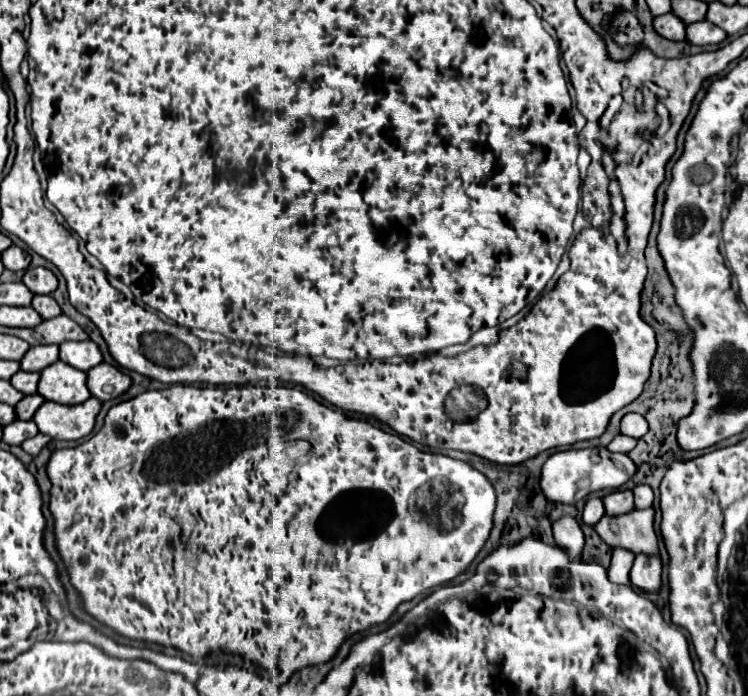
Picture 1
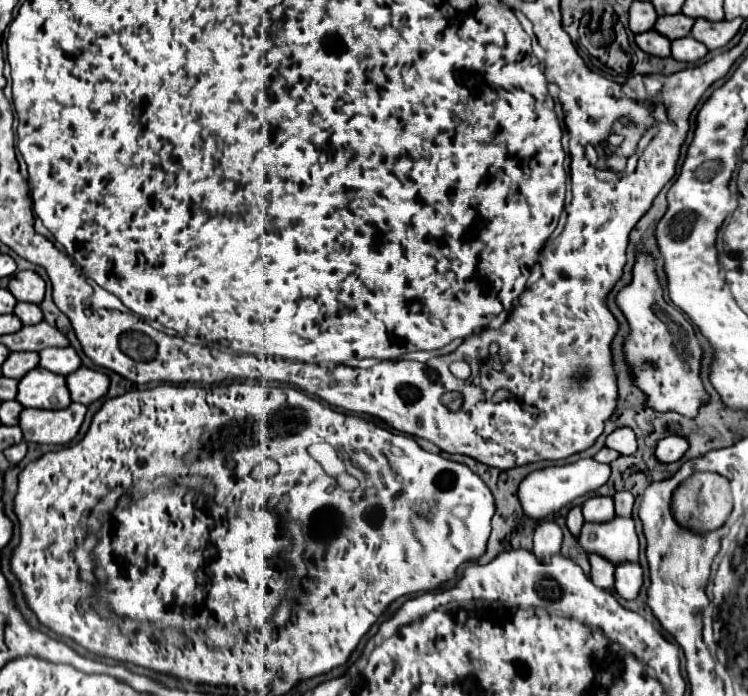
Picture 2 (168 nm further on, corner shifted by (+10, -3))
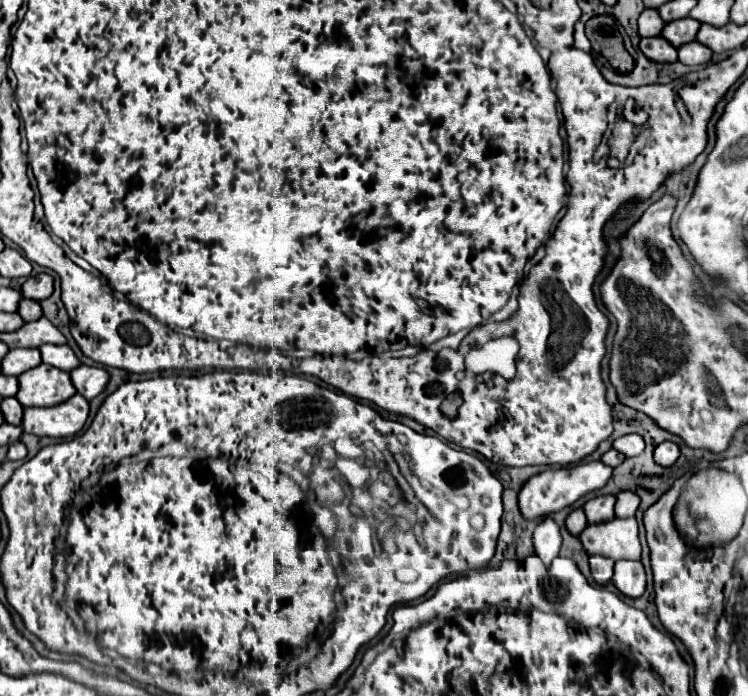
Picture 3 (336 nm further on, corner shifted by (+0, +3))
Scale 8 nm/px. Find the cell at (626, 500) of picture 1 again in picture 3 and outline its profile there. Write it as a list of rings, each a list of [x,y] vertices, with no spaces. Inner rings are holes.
[[[602,494],[602,496],[596,496],[592,500],[588,500],[584,504],[584,512],[586,512],[586,518],[588,522],[608,522],[608,518],[614,518],[614,504],[616,504],[616,498],[612,494]]]

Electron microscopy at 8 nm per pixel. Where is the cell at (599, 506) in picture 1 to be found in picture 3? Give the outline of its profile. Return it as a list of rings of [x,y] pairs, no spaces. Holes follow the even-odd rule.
[[[576,508],[576,510],[572,510],[570,512],[570,516],[566,518],[566,528],[570,530],[570,534],[572,536],[578,536],[582,530],[584,530],[584,526],[588,524],[588,520],[586,520],[586,514],[584,514],[584,510],[582,508]]]

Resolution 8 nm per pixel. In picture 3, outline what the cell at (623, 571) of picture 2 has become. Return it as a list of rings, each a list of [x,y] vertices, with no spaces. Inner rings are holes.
[[[618,560],[614,566],[614,578],[612,582],[616,584],[616,588],[630,596],[630,598],[638,598],[644,594],[646,588],[646,572],[642,562],[634,562],[634,560]]]

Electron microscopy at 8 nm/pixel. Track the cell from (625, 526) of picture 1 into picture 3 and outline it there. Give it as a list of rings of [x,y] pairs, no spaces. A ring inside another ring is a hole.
[[[614,518],[610,522],[588,524],[578,538],[588,554],[614,560],[640,560],[642,554],[636,518]]]

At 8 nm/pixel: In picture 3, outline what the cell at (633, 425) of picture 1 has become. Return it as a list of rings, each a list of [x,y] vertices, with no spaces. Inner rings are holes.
[[[626,434],[614,440],[614,448],[624,452],[626,456],[638,456],[644,452],[646,444],[644,444],[644,438],[640,438],[640,434]]]

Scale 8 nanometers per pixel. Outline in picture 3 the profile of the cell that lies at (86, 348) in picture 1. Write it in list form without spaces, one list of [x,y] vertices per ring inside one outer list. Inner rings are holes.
[[[44,344],[40,346],[40,354],[42,354],[42,362],[50,364],[50,366],[56,366],[64,372],[70,372],[74,370],[76,366],[80,366],[80,360],[76,358],[76,354],[72,352],[72,348],[68,344]]]

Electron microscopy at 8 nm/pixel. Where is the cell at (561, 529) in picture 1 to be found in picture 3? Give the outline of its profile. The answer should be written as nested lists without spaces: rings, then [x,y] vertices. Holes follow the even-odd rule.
[[[544,518],[534,530],[536,554],[542,558],[546,566],[550,566],[550,562],[558,556],[560,546],[562,546],[562,536],[558,524],[552,518]]]

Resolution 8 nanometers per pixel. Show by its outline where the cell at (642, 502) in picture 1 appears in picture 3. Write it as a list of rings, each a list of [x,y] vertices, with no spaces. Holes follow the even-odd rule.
[[[624,490],[620,494],[616,494],[616,516],[618,518],[628,518],[634,516],[636,510],[640,506],[640,496],[636,492]]]

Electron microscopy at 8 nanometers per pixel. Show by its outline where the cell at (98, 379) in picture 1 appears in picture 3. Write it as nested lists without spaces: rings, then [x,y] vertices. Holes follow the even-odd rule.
[[[78,366],[70,372],[70,378],[72,378],[76,390],[84,398],[92,400],[94,396],[98,396],[106,388],[110,374],[98,366]]]

